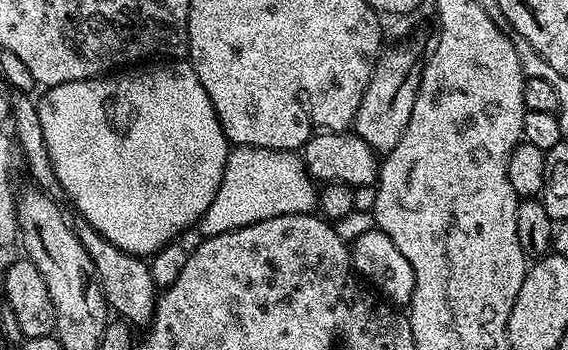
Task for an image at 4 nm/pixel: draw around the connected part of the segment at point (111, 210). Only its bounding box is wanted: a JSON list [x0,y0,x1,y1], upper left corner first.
[37,60,229,256]

